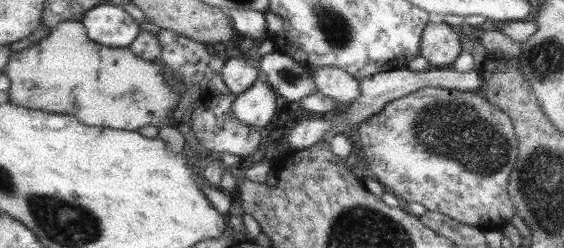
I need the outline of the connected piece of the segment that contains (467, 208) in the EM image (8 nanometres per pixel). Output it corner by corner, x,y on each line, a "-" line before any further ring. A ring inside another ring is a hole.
441,87
412,92
390,102
379,114
361,122
353,137
367,173
407,202
418,202
429,211
446,214
484,231
501,231
517,215
509,188
509,178
519,158
519,140
514,122
505,111
480,92

